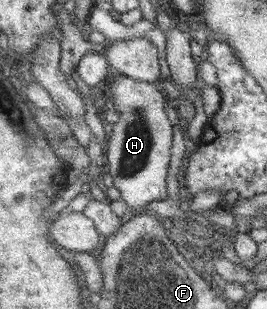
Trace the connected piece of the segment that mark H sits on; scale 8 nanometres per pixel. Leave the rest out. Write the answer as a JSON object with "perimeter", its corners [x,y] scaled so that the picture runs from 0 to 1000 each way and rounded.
{"perimeter":[[[464,239],[412,269],[416,314],[401,327],[446,362],[446,388],[401,460],[393,540],[423,573],[423,602],[483,663],[483,702],[539,689],[562,650],[607,650],[633,634],[625,579],[648,505],[652,411],[622,366],[622,320],[599,285],[581,265],[513,259]]]}

